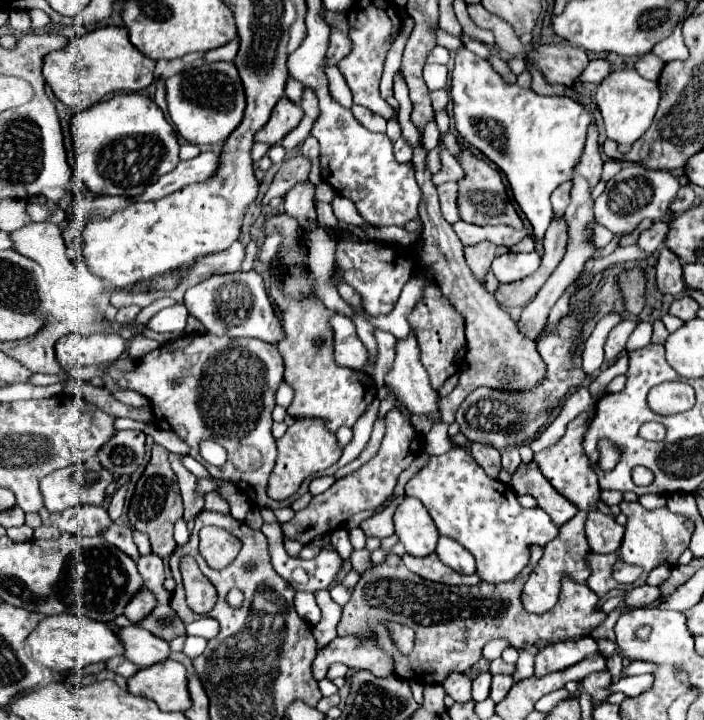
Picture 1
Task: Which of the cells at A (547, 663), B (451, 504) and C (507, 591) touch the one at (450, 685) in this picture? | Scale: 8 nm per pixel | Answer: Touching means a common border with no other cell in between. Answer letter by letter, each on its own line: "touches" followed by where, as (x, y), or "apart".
A: apart
B: apart
C: touches (453, 671)

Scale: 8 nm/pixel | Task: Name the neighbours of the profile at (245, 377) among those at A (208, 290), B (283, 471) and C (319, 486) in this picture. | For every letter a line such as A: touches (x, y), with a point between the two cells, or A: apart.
A: touches (241, 337)
B: touches (270, 473)
C: touches (309, 483)

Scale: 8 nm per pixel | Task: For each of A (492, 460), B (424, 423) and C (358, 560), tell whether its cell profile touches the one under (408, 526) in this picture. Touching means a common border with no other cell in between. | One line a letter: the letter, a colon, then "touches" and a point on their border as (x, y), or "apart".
A: apart
B: apart
C: apart

